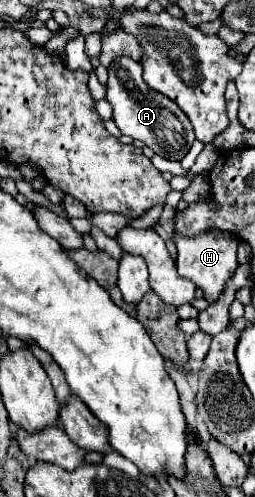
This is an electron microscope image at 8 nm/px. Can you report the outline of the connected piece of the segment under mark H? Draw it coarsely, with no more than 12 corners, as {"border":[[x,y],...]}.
{"border":[[175,233],[179,275],[215,303],[235,275],[237,237]]}

